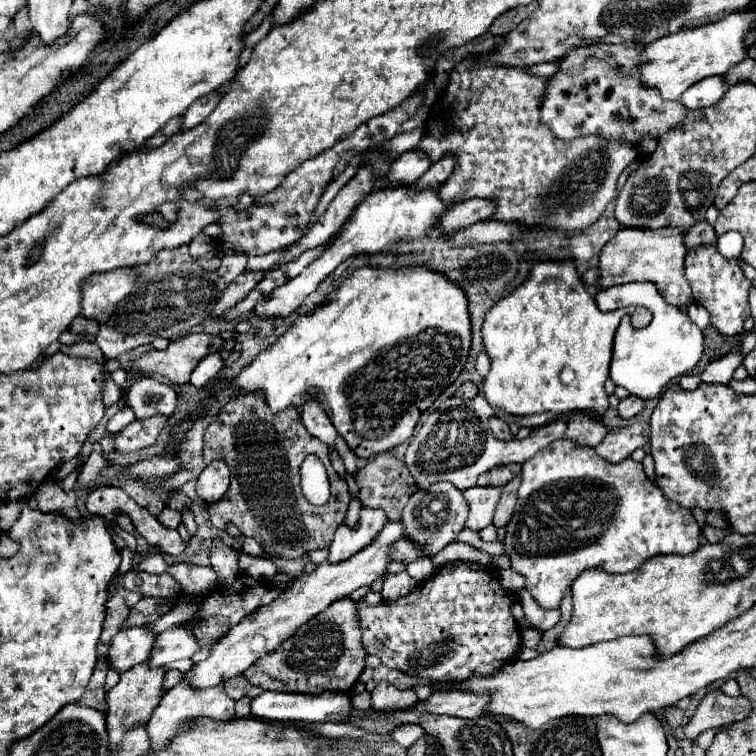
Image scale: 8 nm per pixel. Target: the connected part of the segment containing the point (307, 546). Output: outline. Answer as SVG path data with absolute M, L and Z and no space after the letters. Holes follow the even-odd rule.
M260 390L232 398L204 432L204 462L210 464L212 460L224 460L232 476L228 492L208 504L210 522L216 528L232 522L244 536L256 538L264 552L276 558L300 558L310 550L330 546L336 526L346 518L350 492L330 464L330 448L320 444L316 436L308 436L296 406L274 414ZM308 454L316 454L324 462L332 486L332 498L320 508L310 506L300 492L298 468Z

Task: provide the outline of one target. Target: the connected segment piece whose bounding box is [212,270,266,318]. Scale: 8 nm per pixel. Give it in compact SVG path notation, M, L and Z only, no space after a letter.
M244 270L244 272L222 292L222 296L218 298L218 302L216 302L214 310L212 310L212 318L220 316L220 314L226 312L228 308L232 308L238 300L242 300L244 296L248 296L248 292L264 278L264 274L266 274L264 270L254 270L254 272Z

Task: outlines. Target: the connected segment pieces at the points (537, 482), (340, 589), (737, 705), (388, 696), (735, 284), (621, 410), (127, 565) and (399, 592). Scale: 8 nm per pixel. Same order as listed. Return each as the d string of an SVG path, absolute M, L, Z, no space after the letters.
M562 438L562 440L556 440L556 442L548 444L534 458L530 458L528 462L522 464L522 486L518 490L518 504L516 504L514 514L512 514L512 520L506 524L504 546L506 546L506 556L512 560L512 568L526 578L526 588L536 598L536 602L542 608L560 608L568 588L572 586L572 582L576 580L576 576L580 572L584 572L588 568L600 568L600 570L606 570L606 572L622 574L622 572L636 570L644 560L648 560L656 554L690 554L700 546L700 526L694 520L694 514L690 510L680 508L676 502L664 498L660 488L644 474L644 468L642 468L640 462L628 458L628 460L622 460L620 464L608 464L608 460L598 456L594 448L580 448L580 444L572 444L572 440Z
M388 520L384 524L384 528L380 530L380 534L376 536L376 540L372 540L372 544L368 544L368 548L362 548L360 552L356 552L356 556L352 556L344 562L336 562L336 564L322 562L320 566L316 566L316 570L312 574L302 574L300 578L294 580L292 588L286 590L284 594L280 594L272 604L258 608L256 612L248 614L240 624L230 628L228 636L224 636L222 640L218 640L214 644L210 658L194 664L188 672L184 672L182 678L188 680L190 684L194 684L196 688L210 688L210 686L216 686L216 684L232 678L232 676L242 674L260 656L272 652L286 638L290 638L292 632L300 624L308 622L310 618L314 618L316 614L326 610L334 600L348 596L350 592L354 592L356 588L360 588L364 584L372 584L376 578L382 578L388 564L392 562L390 548L402 536L404 536L404 522Z
M714 688L702 698L696 714L684 726L684 734L686 738L694 740L704 730L720 728L720 726L744 720L750 714L750 710L752 710L752 704L748 698L744 696L730 698Z
M386 682L378 684L372 690L372 708L378 712L380 708L398 708L398 706L408 706L414 704L418 698L414 692L402 692Z
M704 244L696 246L686 254L684 264L686 280L692 288L694 302L704 306L710 312L710 322L714 328L718 328L722 334L742 334L744 332L744 320L750 316L748 306L748 292L750 292L750 280L744 276L744 270L740 266L738 258L724 258L716 244Z
M628 396L628 398L620 400L620 404L618 404L618 414L620 414L622 418L632 418L632 416L636 416L642 408L644 408L644 400L636 400L636 396Z
M121 549L120 550L121 555L121 564L118 568L118 575L123 575L126 572L130 571L133 563L139 564L142 561L142 558L137 553L132 553L128 549Z
M406 572L386 574L384 576L384 588L382 588L380 594L382 594L384 600L396 600L400 596L410 594L412 588L416 588L416 582Z

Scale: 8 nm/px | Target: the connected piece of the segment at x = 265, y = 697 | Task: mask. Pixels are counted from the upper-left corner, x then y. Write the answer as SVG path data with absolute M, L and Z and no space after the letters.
M262 692L252 700L252 714L270 720L270 722L334 722L334 724L346 724L348 722L348 708L350 708L350 694L342 692L322 692L320 696L296 696L296 694L284 694L284 692Z

